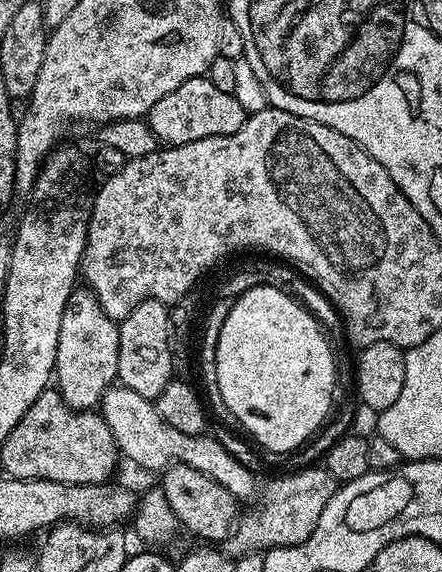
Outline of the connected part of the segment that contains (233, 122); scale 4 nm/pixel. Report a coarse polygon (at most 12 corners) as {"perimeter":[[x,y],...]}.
{"perimeter":[[207,75],[158,98],[146,119],[171,146],[234,134],[246,113]]}

